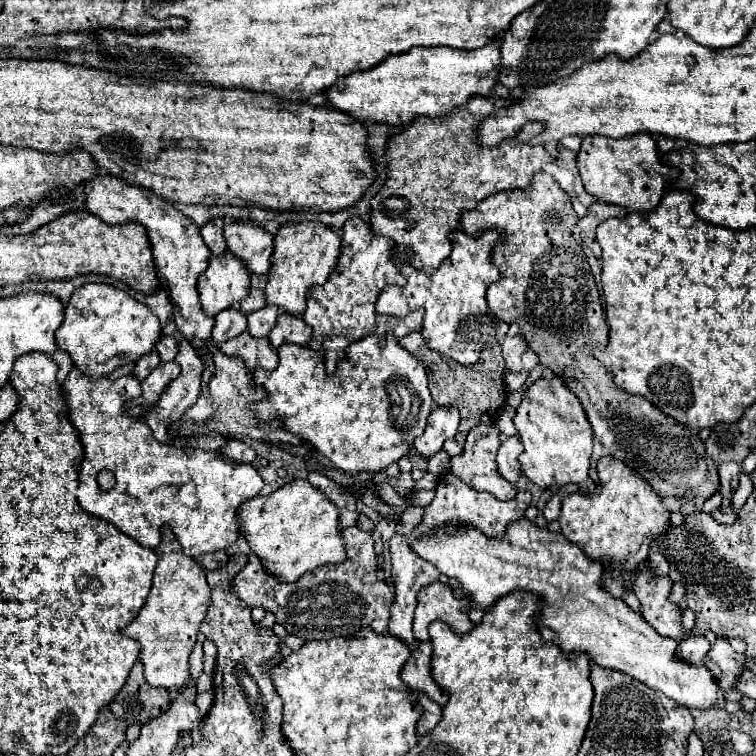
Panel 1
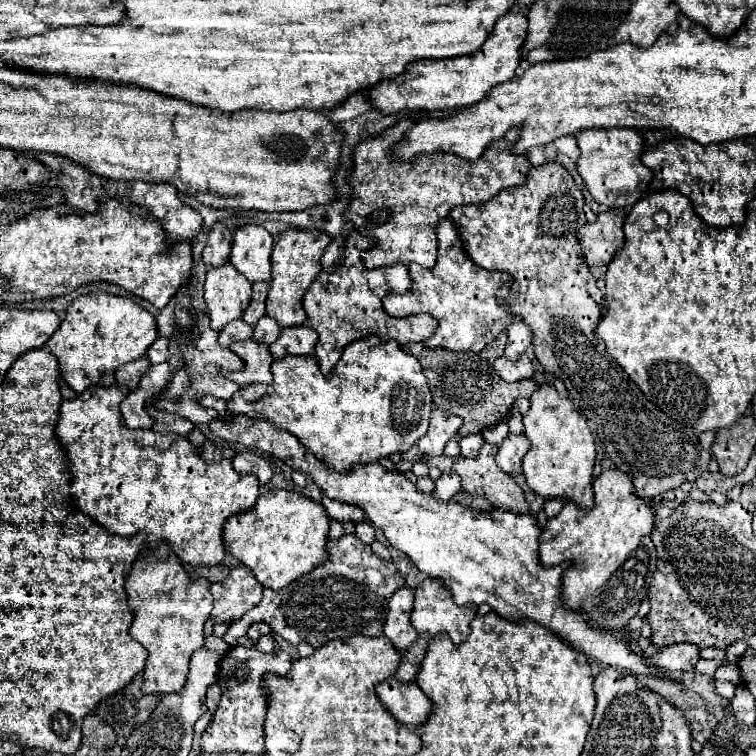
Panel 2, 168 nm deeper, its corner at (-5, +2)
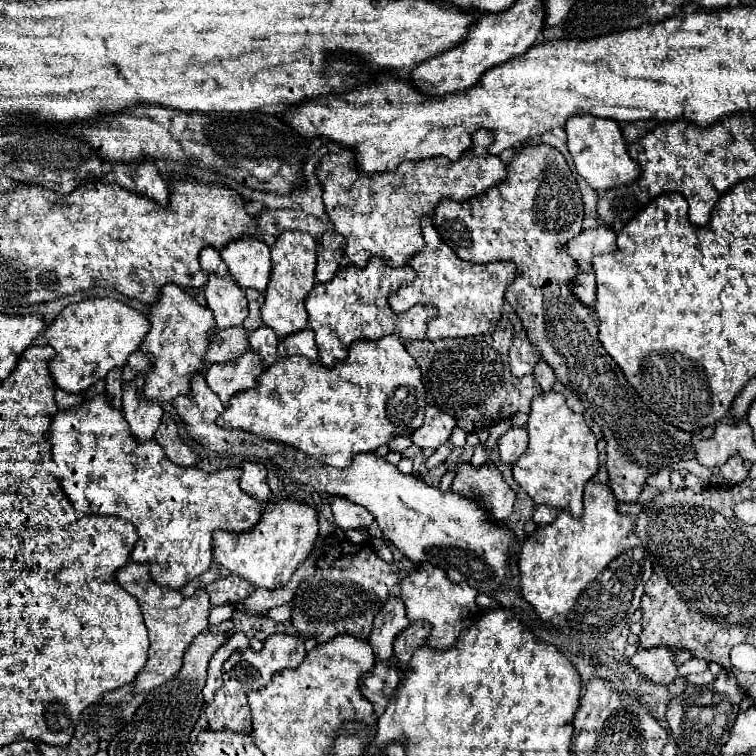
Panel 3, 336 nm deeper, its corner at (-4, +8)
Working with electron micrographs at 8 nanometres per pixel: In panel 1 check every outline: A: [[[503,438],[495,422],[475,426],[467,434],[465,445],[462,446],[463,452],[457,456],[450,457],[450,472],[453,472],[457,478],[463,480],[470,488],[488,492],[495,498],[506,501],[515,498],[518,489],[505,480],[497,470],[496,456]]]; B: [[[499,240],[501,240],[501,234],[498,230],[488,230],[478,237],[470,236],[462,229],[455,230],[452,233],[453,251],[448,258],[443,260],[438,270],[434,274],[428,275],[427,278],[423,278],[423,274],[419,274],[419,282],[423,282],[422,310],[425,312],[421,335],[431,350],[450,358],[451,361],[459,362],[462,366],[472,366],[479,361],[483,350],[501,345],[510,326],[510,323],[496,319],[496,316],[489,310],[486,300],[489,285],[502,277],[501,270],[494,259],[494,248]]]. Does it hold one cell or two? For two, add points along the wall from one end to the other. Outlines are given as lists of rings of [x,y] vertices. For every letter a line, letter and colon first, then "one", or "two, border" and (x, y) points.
A: one
B: one

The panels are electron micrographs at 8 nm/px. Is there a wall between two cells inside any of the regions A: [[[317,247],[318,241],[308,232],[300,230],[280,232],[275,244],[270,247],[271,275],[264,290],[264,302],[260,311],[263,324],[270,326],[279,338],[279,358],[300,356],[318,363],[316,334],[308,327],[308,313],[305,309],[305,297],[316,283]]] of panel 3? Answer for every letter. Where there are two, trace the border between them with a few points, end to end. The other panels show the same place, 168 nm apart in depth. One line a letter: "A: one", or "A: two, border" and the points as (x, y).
A: two, border (307, 327), (305, 326), (298, 331), (279, 338)

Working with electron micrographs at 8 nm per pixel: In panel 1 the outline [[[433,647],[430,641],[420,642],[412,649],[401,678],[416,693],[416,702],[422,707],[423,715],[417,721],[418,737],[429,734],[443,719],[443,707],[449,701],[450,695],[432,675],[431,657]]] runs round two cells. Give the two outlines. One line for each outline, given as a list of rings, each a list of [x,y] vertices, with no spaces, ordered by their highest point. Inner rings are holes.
[[[430,641],[420,642],[412,649],[412,654],[407,660],[401,678],[413,691],[419,691],[431,698],[441,707],[445,707],[450,695],[439,683],[435,682],[432,675],[431,657],[433,647]]]
[[[416,691],[416,702],[422,707],[423,715],[417,721],[416,733],[418,737],[429,734],[439,722],[443,719],[443,707],[436,702],[432,702],[431,698],[427,697],[419,691]]]

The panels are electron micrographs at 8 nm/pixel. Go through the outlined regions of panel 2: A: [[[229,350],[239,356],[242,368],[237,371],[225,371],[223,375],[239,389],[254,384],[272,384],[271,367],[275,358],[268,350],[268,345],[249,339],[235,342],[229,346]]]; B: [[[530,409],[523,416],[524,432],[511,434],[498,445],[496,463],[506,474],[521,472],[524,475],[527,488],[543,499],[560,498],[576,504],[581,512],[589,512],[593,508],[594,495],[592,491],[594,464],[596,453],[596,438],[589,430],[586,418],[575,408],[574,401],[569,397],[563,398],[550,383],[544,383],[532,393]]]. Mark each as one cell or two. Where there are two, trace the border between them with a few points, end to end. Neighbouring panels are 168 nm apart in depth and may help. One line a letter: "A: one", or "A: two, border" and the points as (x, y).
A: one
B: two, border (523, 432), (523, 435), (529, 442), (529, 447), (522, 458), (521, 471)

